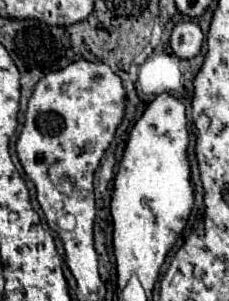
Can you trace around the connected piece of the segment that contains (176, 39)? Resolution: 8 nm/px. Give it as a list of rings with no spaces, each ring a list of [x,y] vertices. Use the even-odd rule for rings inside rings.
[[[182,20],[172,30],[170,46],[178,58],[198,56],[202,50],[202,42],[204,42],[204,34],[202,34],[200,26],[192,20]]]

